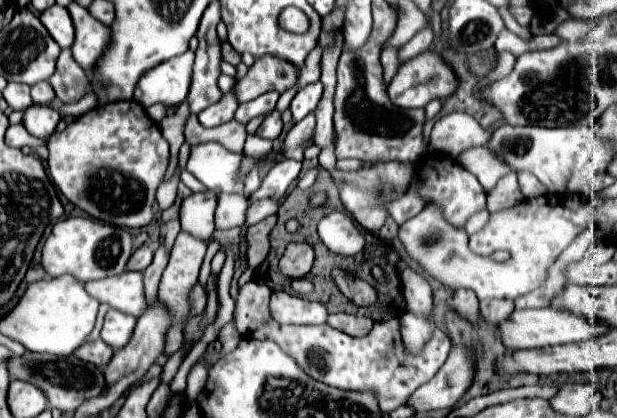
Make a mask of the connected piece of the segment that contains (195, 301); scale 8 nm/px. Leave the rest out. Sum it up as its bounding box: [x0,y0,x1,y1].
[187,281,207,322]

